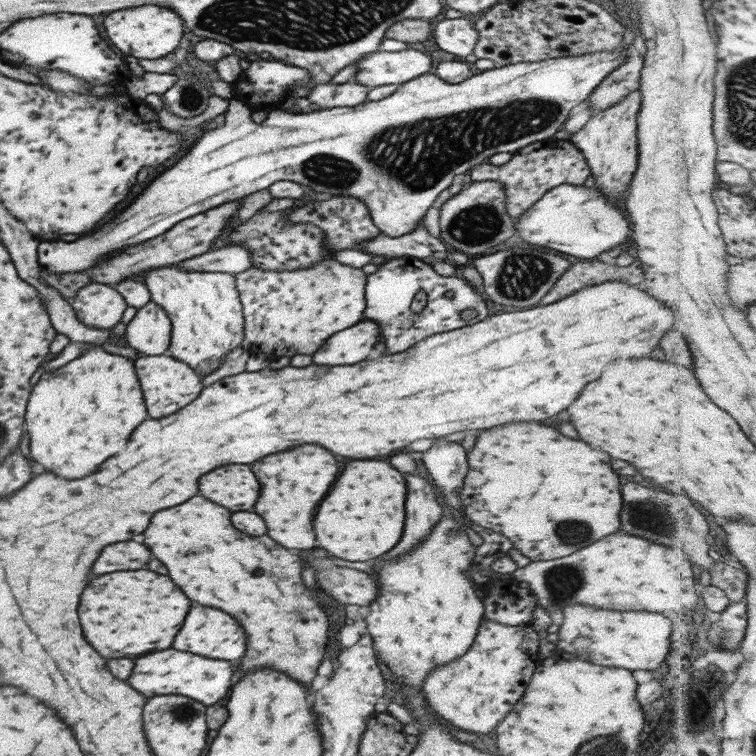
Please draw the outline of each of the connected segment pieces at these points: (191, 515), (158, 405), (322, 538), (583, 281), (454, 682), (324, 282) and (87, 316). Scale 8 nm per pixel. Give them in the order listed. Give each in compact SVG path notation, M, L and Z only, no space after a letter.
M193 496L191 500L177 504L175 508L159 510L151 518L143 536L145 536L143 544L151 550L151 554L159 562L163 562L171 582L177 588L181 588L181 592L191 602L227 612L241 626L242 634L245 636L245 654L237 662L231 662L232 670L235 670L234 679L237 679L237 674L243 676L247 672L271 668L287 674L291 680L303 684L307 690L311 688L311 680L316 675L315 670L325 654L323 648L327 642L329 624L325 612L317 605L316 600L313 600L312 592L303 586L301 580L303 568L295 554L287 552L285 548L279 548L267 536L247 536L235 530L229 524L229 512L225 508L219 508L217 504L211 504L201 496Z
M168 354L159 355L143 356L143 358L133 362L137 380L141 384L141 392L143 392L143 400L145 400L145 408L147 408L149 418L163 418L163 416L169 416L173 412L177 412L179 408L183 408L185 404L195 400L195 396L201 390L199 376L187 364L170 358Z
M351 460L315 512L313 532L317 546L323 546L325 552L347 562L365 562L385 554L399 542L405 494L403 476L389 464L377 460Z
M596 258L590 260L580 260L570 264L569 268L557 278L553 286L549 289L549 294L545 294L538 305L546 305L579 288L587 285L602 283L603 281L625 281L625 283L641 286L641 262L635 259L628 266L617 266L610 263L603 263Z
M482 618L469 650L433 668L423 680L422 698L436 718L445 720L455 729L489 734L507 716L511 706L522 700L523 690L539 664L539 639L531 626L504 626Z
M335 260L319 262L305 270L271 272L249 267L234 275L243 317L240 344L249 357L263 354L266 360L277 360L293 354L313 354L325 340L361 320L365 300L363 286L366 274L337 264Z
M87 284L76 291L70 305L77 320L91 328L108 330L115 326L127 304L113 286Z

